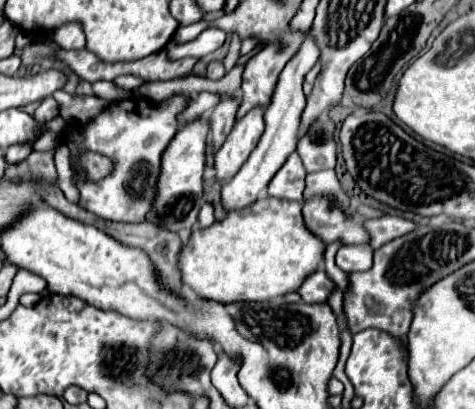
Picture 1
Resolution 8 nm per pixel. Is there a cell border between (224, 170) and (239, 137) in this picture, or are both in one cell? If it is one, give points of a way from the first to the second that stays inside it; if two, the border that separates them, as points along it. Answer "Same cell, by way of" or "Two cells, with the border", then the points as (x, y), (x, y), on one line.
Same cell, by way of (230, 165)

